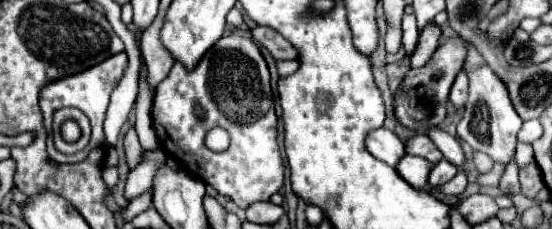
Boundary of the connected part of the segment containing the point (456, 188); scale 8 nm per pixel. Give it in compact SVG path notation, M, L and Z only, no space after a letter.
M457 172L457 176L453 178L453 180L449 180L449 182L445 182L443 186L439 186L437 190L439 192L443 192L443 194L447 194L447 196L459 196L459 194L463 194L463 190L465 190L465 186L467 186L467 176L465 176L465 172Z

